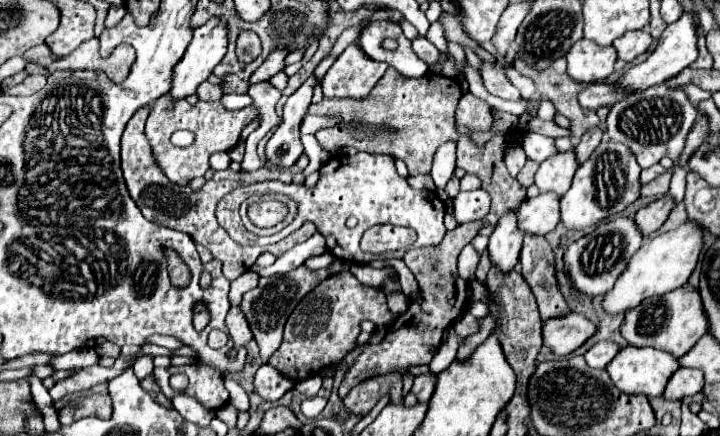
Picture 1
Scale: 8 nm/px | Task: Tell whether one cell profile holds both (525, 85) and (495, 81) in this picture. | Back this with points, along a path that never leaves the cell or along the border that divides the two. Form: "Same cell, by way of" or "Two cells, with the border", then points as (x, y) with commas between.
Two cells, with the border (501, 66), (502, 71), (504, 72), (506, 77), (511, 81), (514, 87), (517, 87), (517, 89), (519, 89), (521, 96), (524, 99)

